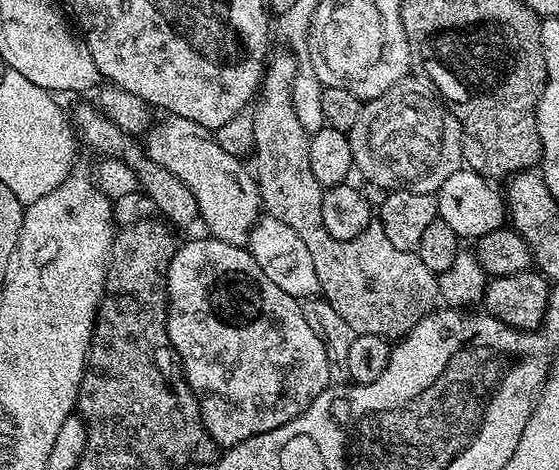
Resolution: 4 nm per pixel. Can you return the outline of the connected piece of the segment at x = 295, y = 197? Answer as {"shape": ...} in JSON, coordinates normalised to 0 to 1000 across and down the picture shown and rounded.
{"shape":[[[522,113],[499,115],[490,128],[479,134],[469,185],[463,194],[463,215],[458,219],[460,236],[451,236],[453,253],[453,300],[449,304],[451,326],[460,326],[460,362],[456,353],[456,377],[460,398],[467,402],[467,434],[478,449],[479,462],[506,468],[506,477],[521,477],[521,485],[528,485],[528,494],[535,494],[542,519],[549,519],[549,536],[556,536],[556,555],[564,562],[564,581],[571,587],[571,604],[574,606],[574,626],[589,640],[592,655],[599,655],[599,664],[606,664],[606,672],[614,672],[614,681],[621,681],[621,689],[631,700],[633,713],[662,711],[664,715],[678,715],[691,723],[716,723],[725,717],[732,704],[742,698],[742,689],[750,689],[750,681],[757,681],[766,668],[773,668],[785,643],[785,591],[784,585],[773,583],[764,570],[764,562],[757,562],[757,553],[750,553],[744,538],[737,532],[716,532],[707,528],[707,519],[699,519],[699,511],[692,511],[692,494],[685,494],[680,470],[662,470],[660,483],[648,498],[635,502],[635,511],[599,511],[599,502],[592,502],[592,494],[585,494],[585,485],[578,485],[578,443],[574,440],[574,417],[578,398],[571,383],[564,379],[556,366],[556,343],[551,330],[551,311],[555,296],[555,279],[542,266],[535,264],[535,247],[524,228],[524,170],[531,157],[533,130]]]}

